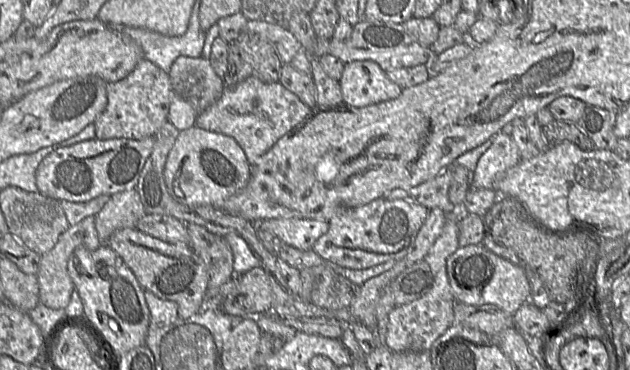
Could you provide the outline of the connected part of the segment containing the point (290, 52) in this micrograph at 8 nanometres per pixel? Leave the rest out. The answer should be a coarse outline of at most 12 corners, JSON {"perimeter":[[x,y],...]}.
{"perimeter":[[248,20],[246,29],[270,41],[284,64],[302,48],[282,26]]}

